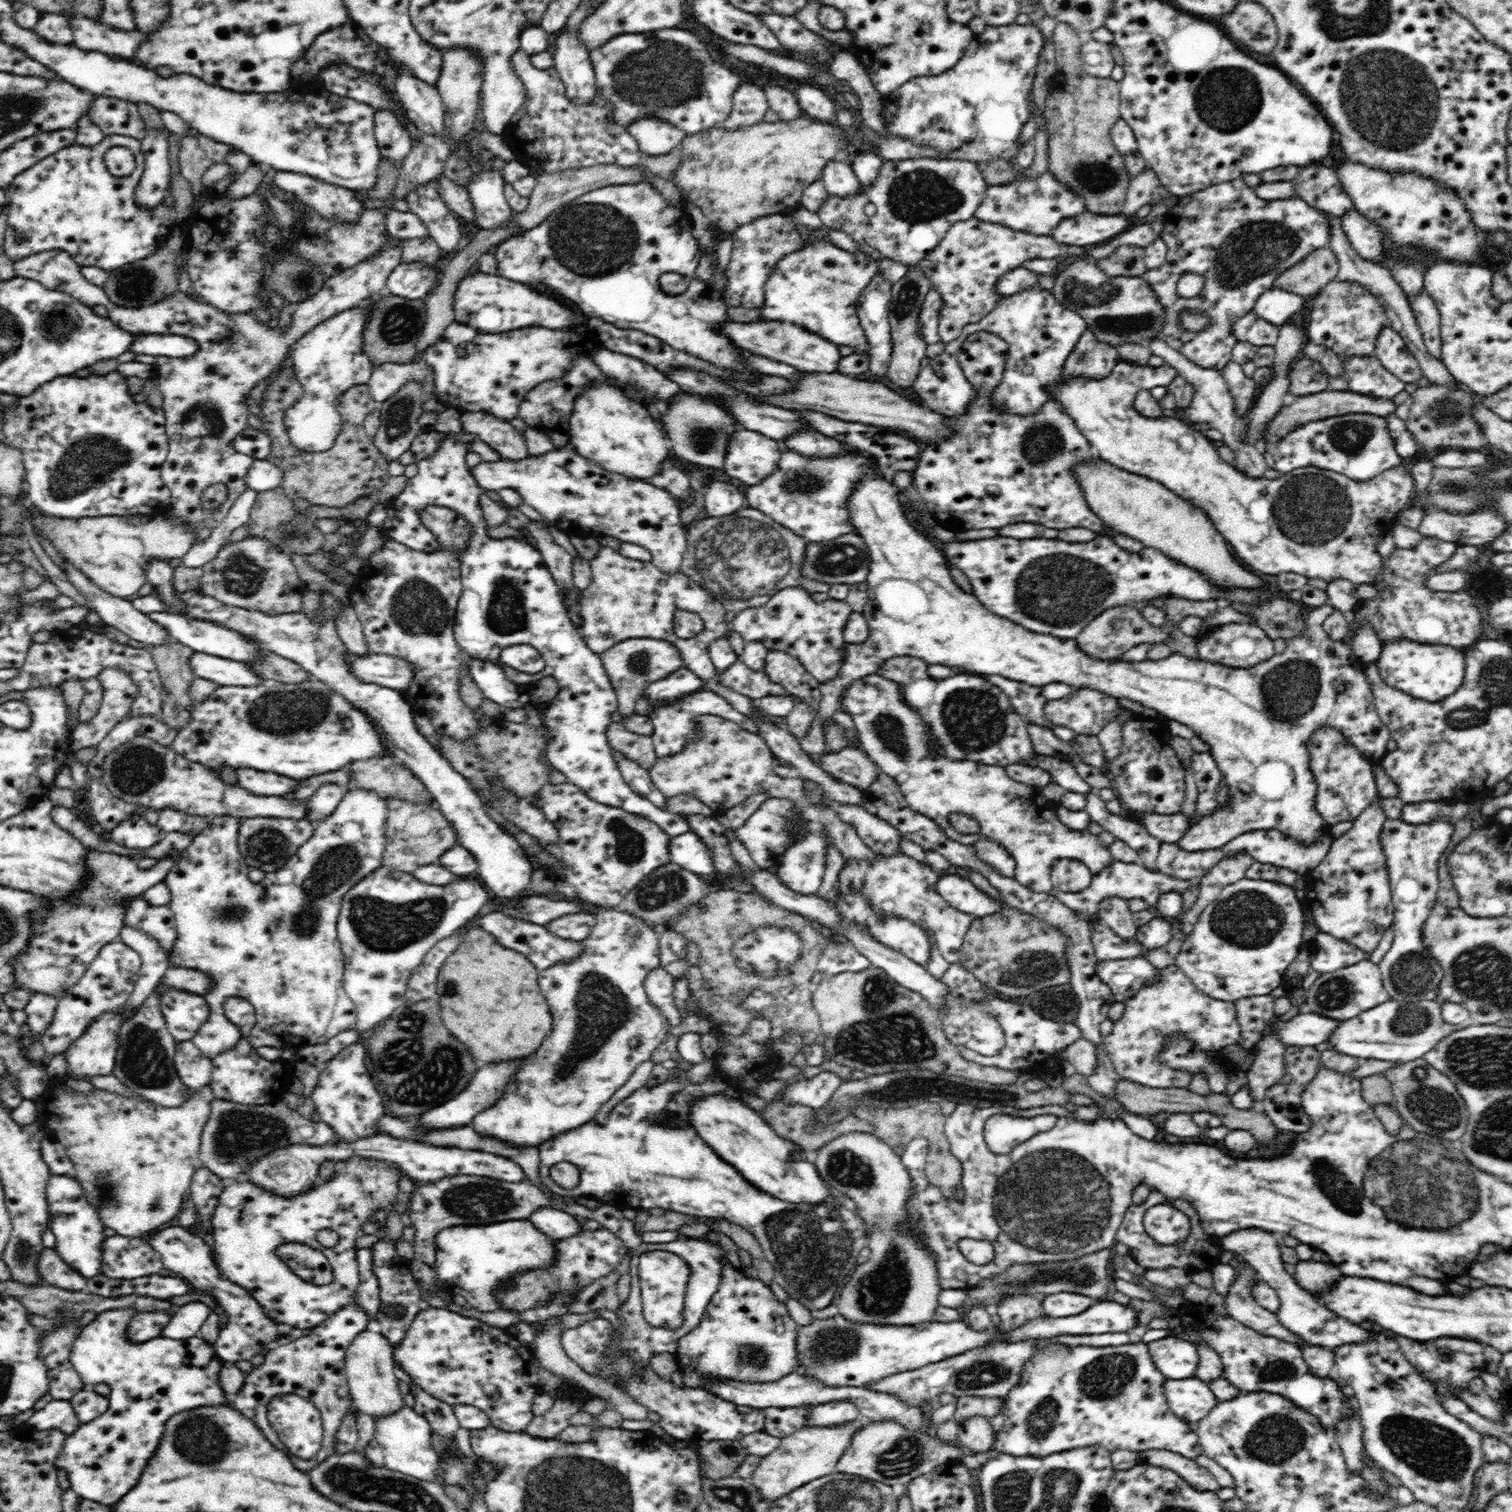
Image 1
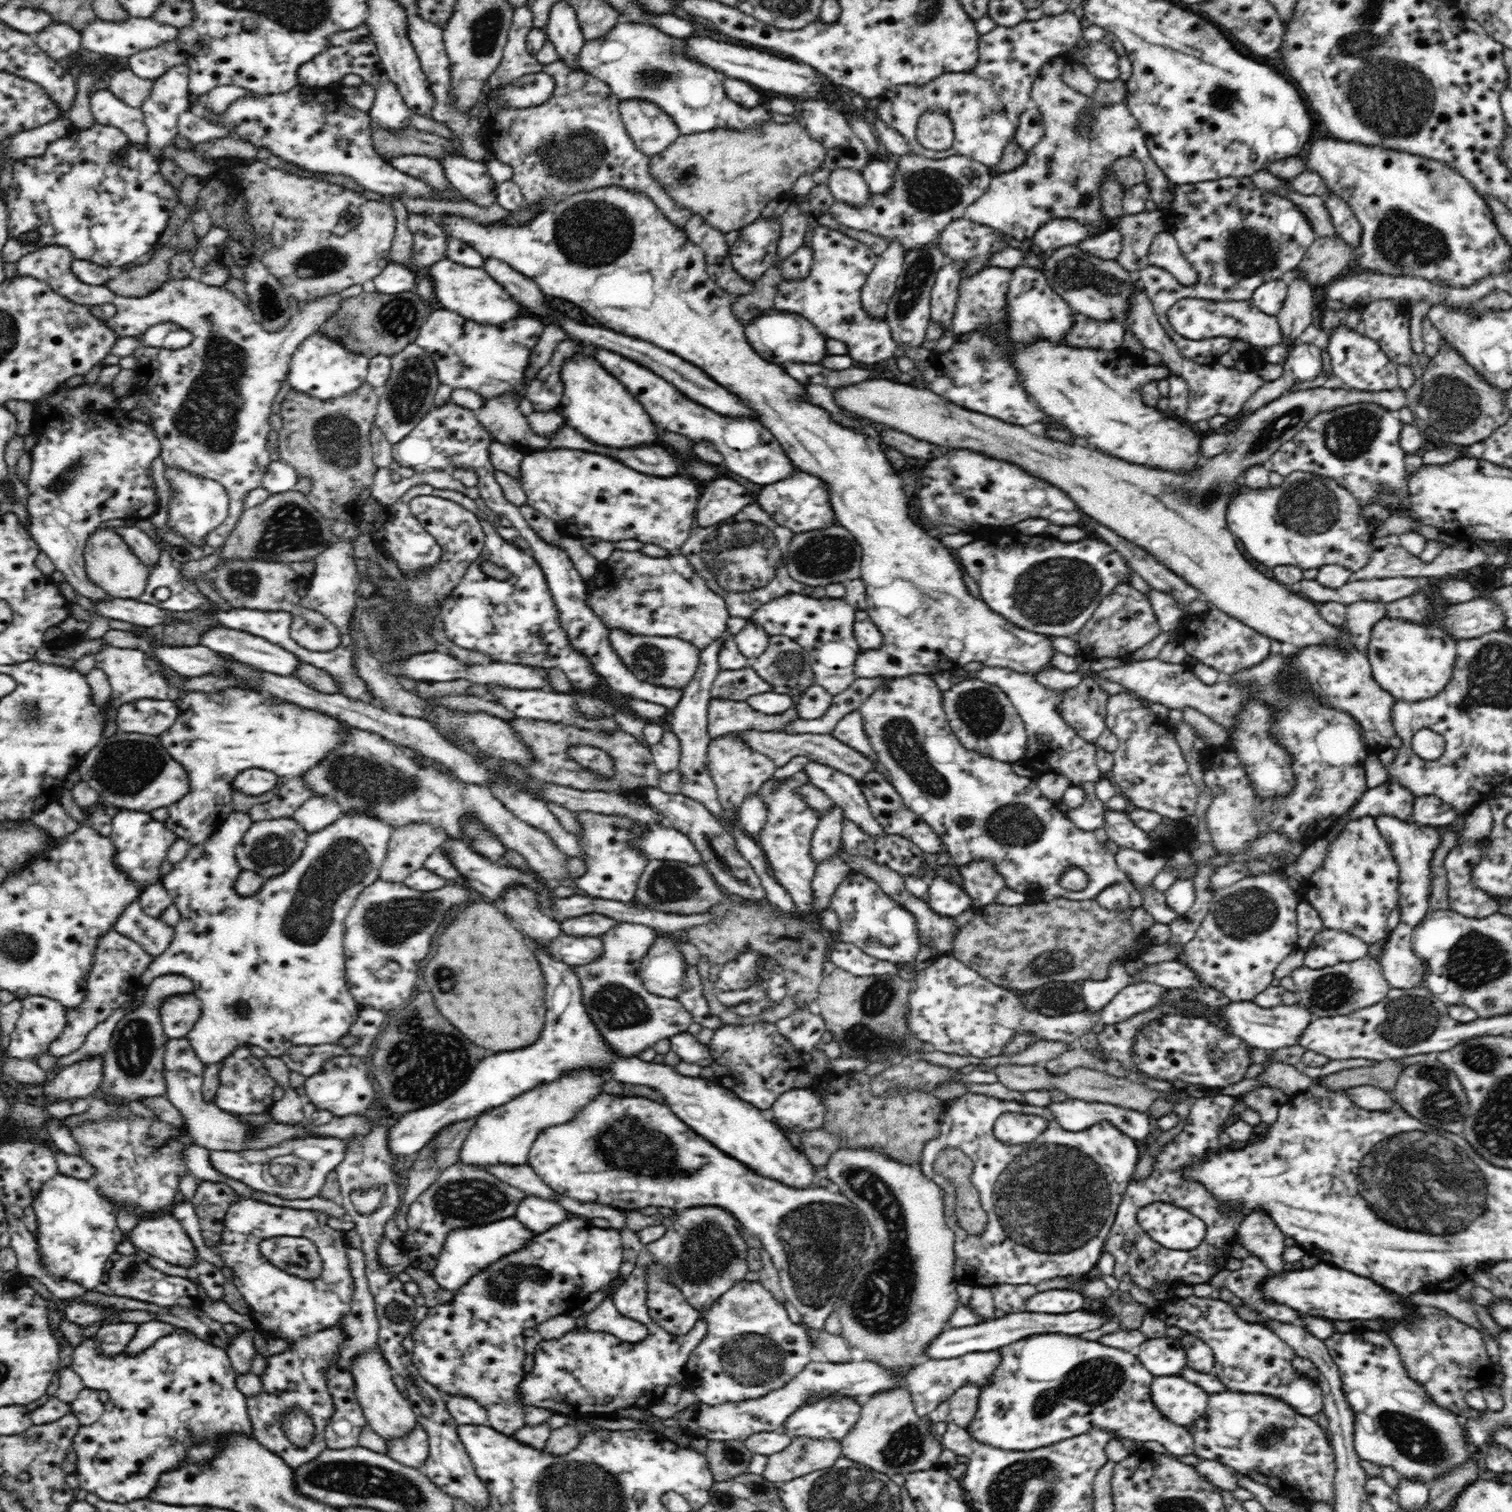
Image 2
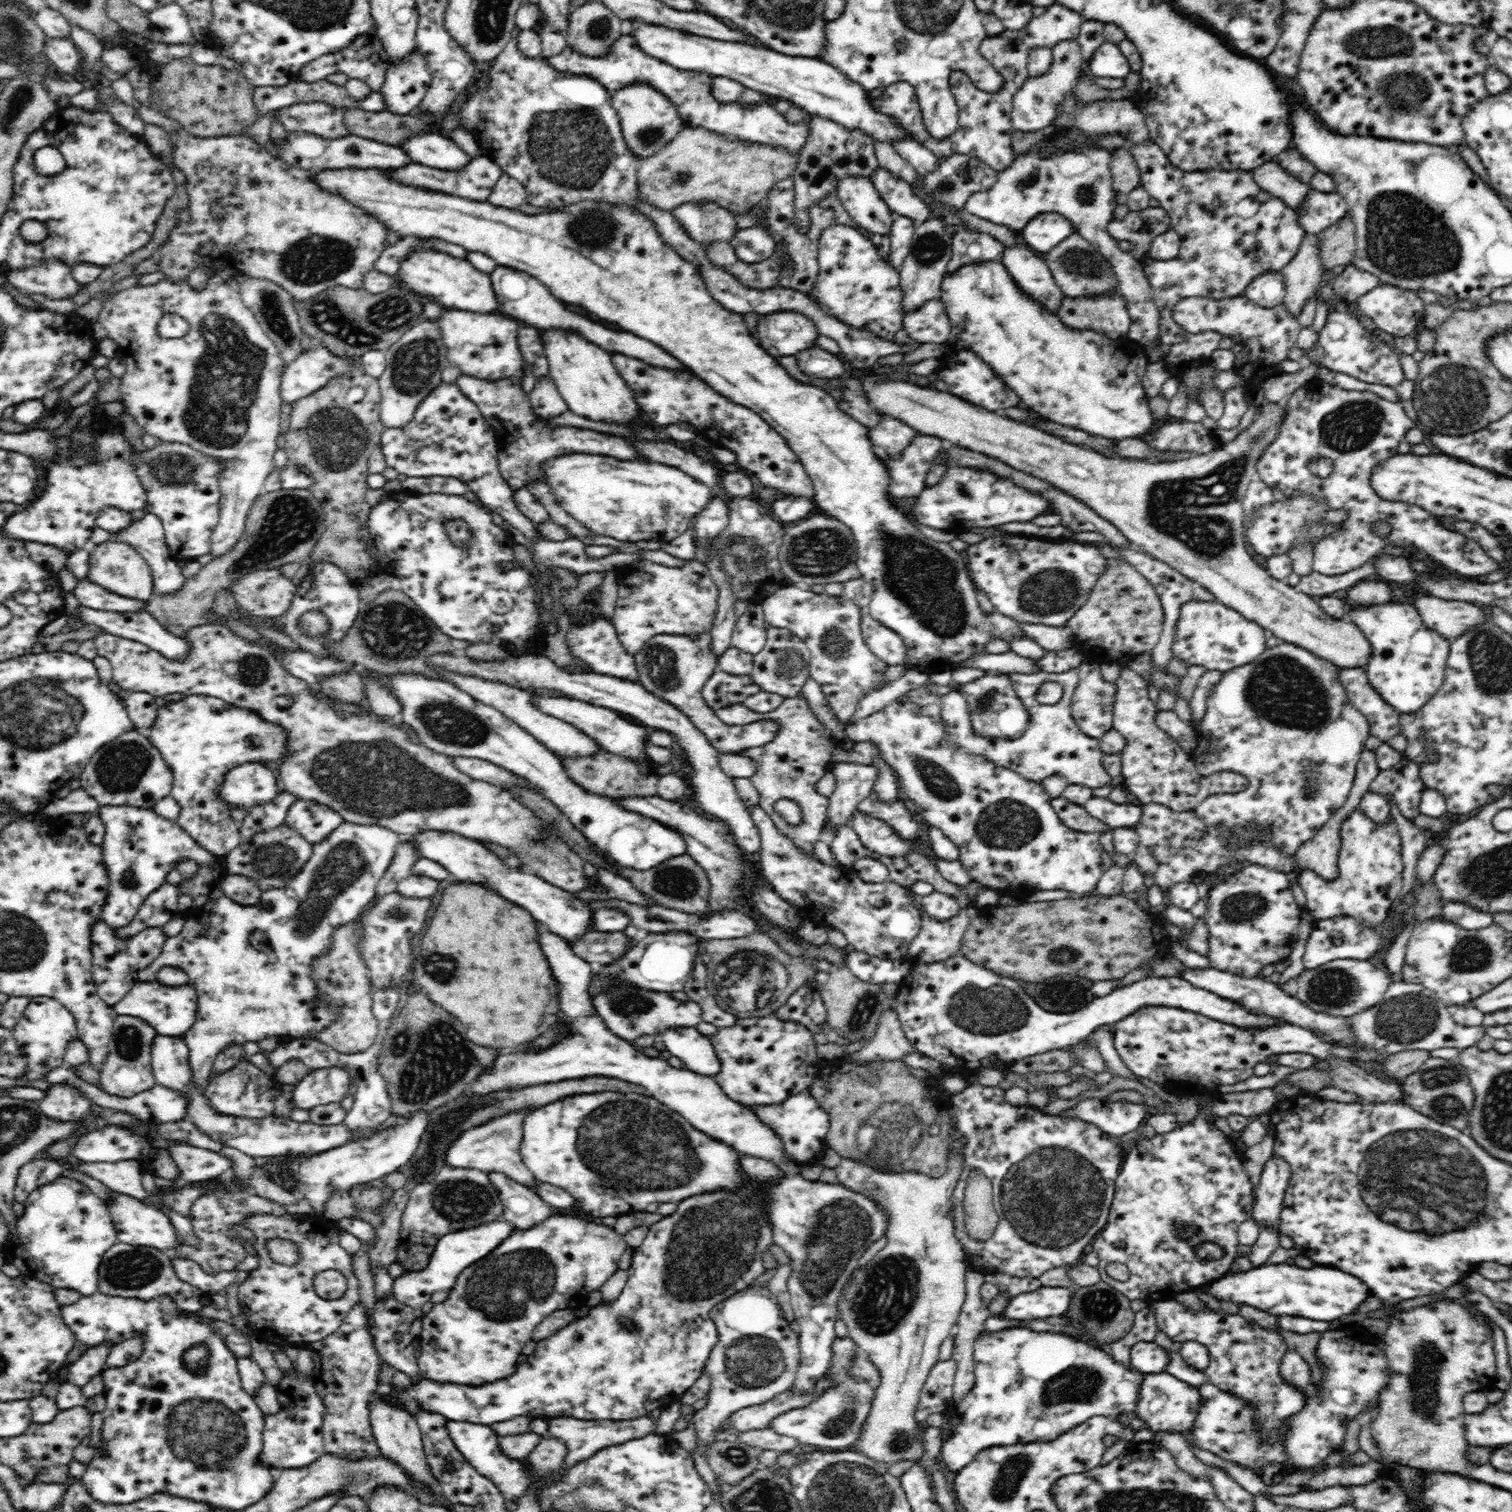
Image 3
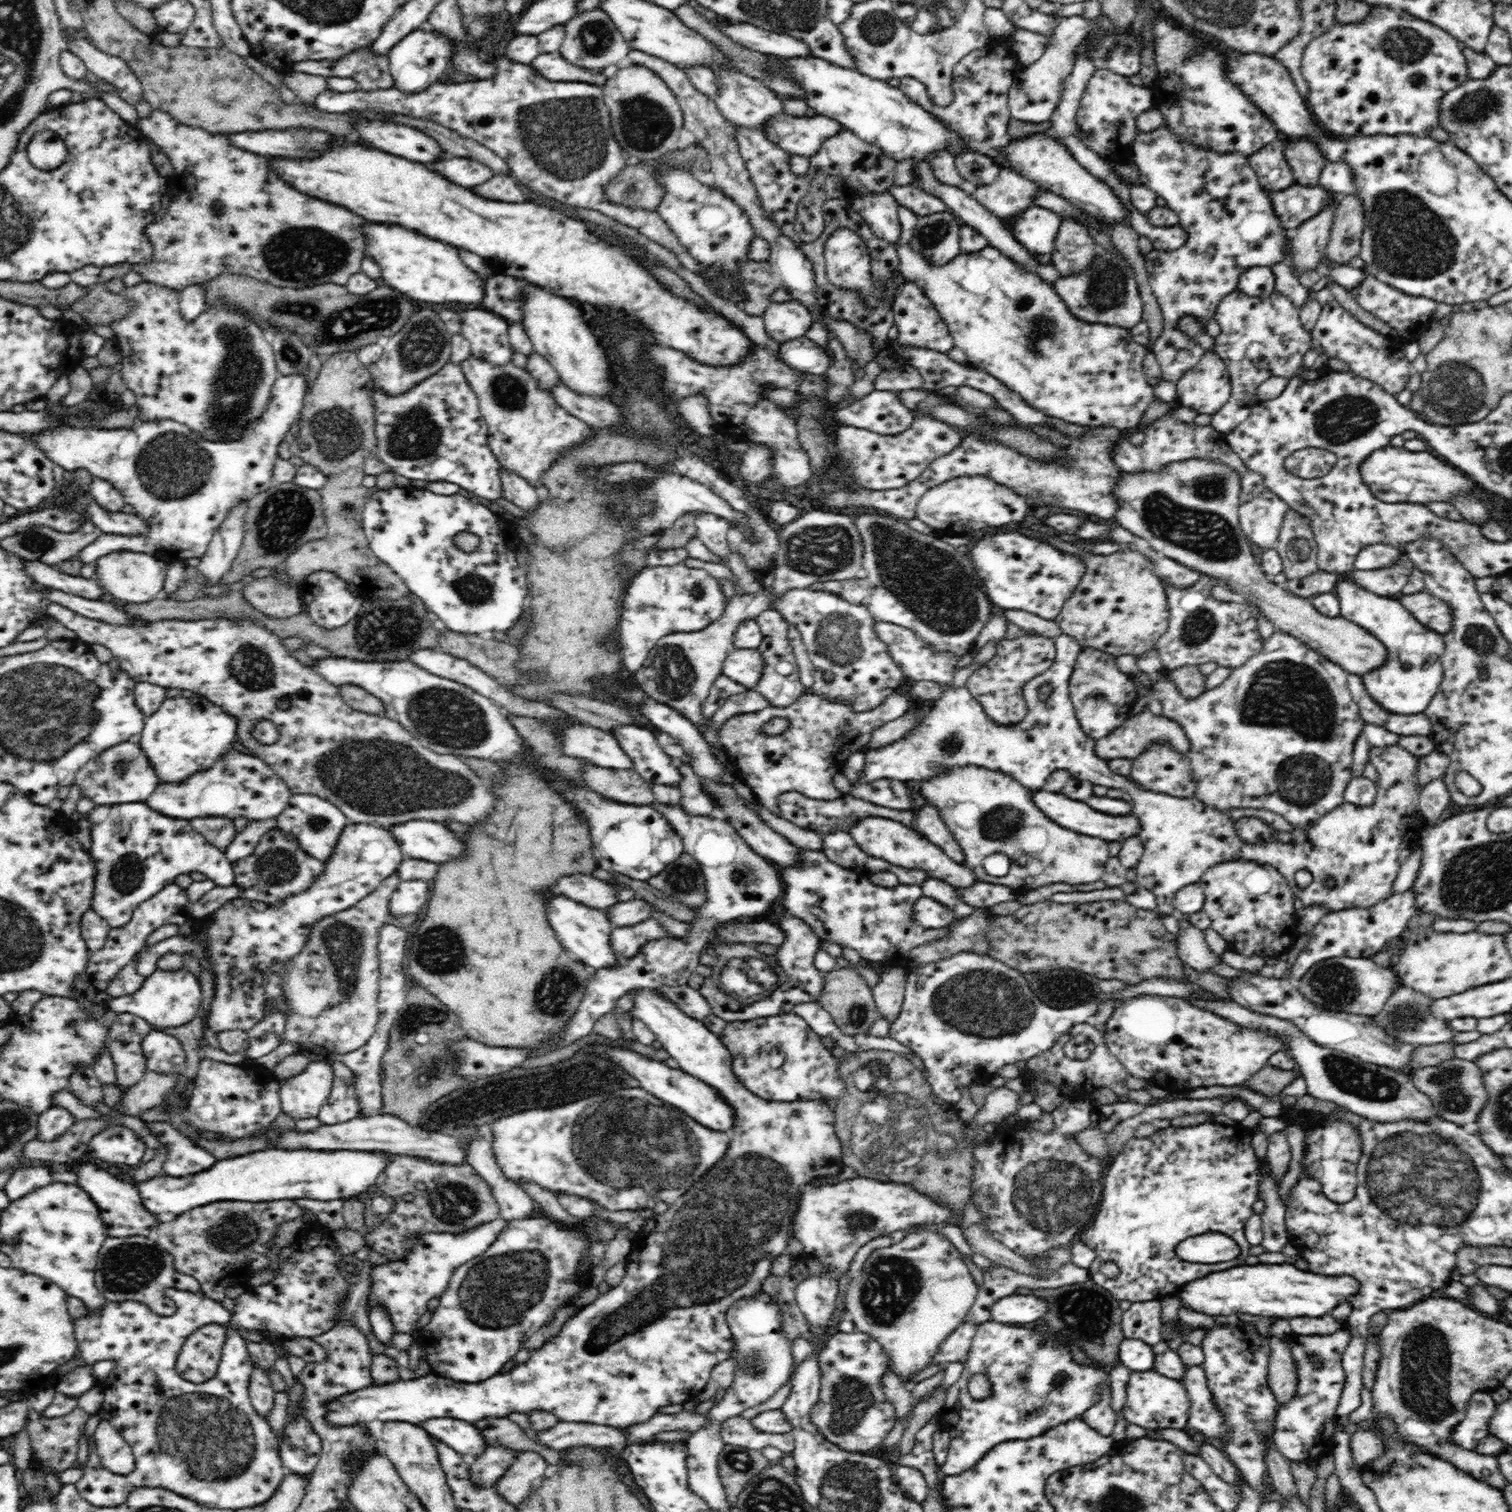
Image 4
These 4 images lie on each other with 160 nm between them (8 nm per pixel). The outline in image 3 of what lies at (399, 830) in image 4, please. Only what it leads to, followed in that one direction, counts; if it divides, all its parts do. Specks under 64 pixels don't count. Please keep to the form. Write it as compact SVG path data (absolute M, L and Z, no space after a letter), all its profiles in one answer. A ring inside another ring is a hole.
M427 830L414 835L413 843L419 848L422 857L435 860L444 866L448 872L454 874L456 880L486 884L488 888L496 890L512 904L526 908L536 922L542 923L548 931L566 941L574 941L577 937L591 931L593 912L585 906L585 902L576 898L574 893L546 882L522 866L508 865L480 841L473 841L456 833Z

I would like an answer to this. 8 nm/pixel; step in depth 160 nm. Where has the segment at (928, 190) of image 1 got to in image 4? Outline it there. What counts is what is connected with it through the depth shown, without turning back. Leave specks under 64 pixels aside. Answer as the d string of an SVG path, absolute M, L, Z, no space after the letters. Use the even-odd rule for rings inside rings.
M970 151L954 155L954 165L964 180L978 186L992 184L1001 169L990 157Z

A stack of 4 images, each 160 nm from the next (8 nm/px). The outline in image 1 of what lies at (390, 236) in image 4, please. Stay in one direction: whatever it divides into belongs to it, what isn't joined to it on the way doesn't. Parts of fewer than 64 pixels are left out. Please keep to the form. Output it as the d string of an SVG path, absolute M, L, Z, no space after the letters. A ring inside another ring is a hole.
M480 270L471 272L458 283L453 299L455 321L484 334L496 334L526 326L544 326L550 330L560 330L574 324L574 320L586 320L582 316L574 316L574 312L570 312L566 306L560 306L560 302L534 292L526 284L510 282L498 275L486 274Z

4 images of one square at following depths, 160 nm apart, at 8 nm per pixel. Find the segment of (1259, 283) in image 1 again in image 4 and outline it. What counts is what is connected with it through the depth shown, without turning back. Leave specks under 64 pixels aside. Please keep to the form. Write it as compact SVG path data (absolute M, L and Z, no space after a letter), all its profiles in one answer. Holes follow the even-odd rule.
M1162 126L1158 127L1156 130L1148 131L1147 133L1138 133L1134 137L1134 140L1132 140L1132 162L1134 162L1139 170L1140 175L1138 182L1150 188L1150 190L1153 190L1157 196L1162 196L1162 198L1166 200L1166 206L1178 216L1178 225L1188 233L1186 244L1180 246L1179 249L1156 252L1156 266L1158 266L1158 268L1152 268L1152 256L1150 256L1149 253L1148 256L1146 256L1146 278L1163 316L1163 332L1155 341L1152 351L1157 361L1160 363L1162 380L1176 382L1183 374L1186 374L1188 370L1196 366L1196 363L1200 362L1200 359L1206 352L1205 348L1202 348L1199 342L1192 340L1183 330L1179 329L1178 323L1185 316L1190 316L1194 317L1194 321L1198 321L1200 326L1205 327L1211 320L1219 302L1231 292L1238 290L1237 286L1239 285L1241 274L1245 273L1246 269L1257 266L1271 267L1273 264L1286 262L1285 256L1287 255L1287 246L1290 244L1291 236L1287 234L1288 229L1281 225L1280 219L1278 219L1278 215L1276 215L1276 211L1274 211L1268 191L1259 183L1259 178L1254 172L1254 169L1248 164L1247 158L1242 157L1242 155L1238 153L1224 153L1223 155L1218 155L1214 153L1214 151L1196 148L1194 145L1190 145L1190 143L1180 143L1180 141L1176 139L1176 135L1172 135L1170 129L1166 129L1166 127Z

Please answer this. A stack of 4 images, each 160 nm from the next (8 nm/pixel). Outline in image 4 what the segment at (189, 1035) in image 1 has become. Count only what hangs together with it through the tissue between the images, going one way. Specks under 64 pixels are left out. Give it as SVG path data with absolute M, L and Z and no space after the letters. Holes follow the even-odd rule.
M185 969L180 972L163 972L156 970L152 976L148 976L134 994L118 999L106 1001L108 1009L115 1014L130 1013L143 1018L156 1031L178 1028L188 1024L198 1012L202 1002L202 991L198 980Z

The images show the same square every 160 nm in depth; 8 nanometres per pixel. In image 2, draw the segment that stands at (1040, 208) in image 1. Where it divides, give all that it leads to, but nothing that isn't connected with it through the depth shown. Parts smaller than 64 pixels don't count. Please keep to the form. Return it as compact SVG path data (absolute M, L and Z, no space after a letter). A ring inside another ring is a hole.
M1058 55L1043 64L1036 82L1032 85L1031 101L1039 109L1040 115L1042 115L1044 134L1036 143L1036 146L1031 148L1031 151L1025 158L1024 164L1007 173L992 177L988 190L967 208L966 218L970 221L992 226L1000 232L1013 236L1015 239L1023 240L1025 238L1034 238L1036 231L1045 222L1056 220L1056 218L1068 218L1089 224L1091 226L1091 236L1097 237L1105 231L1102 228L1102 224L1105 222L1106 217L1100 208L1100 195L1098 195L1100 182L1104 178L1104 168L1108 164L1113 164L1116 159L1126 155L1132 155L1132 157L1141 160L1150 200L1156 206L1155 211L1162 213L1172 202L1173 189L1171 188L1171 184L1166 175L1164 175L1164 172L1154 163L1154 159L1150 157L1148 147L1146 146L1146 137L1144 137L1138 121L1134 119L1134 116L1132 116L1132 113L1126 107L1125 101L1107 107L1100 107L1095 112L1095 117L1091 124L1091 134L1093 134L1093 137L1078 135L1074 131L1074 122L1078 120L1078 116L1084 110L1084 106L1090 104L1090 97L1082 93L1077 93L1061 80L1067 62L1068 60L1063 55Z

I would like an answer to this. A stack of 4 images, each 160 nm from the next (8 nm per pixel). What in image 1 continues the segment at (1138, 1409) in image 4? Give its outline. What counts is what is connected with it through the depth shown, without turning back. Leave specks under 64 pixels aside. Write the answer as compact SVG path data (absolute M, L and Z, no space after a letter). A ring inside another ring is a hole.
M1198 1378L1166 1379L1164 1395L1170 1411L1186 1423L1200 1422L1219 1402L1206 1382Z

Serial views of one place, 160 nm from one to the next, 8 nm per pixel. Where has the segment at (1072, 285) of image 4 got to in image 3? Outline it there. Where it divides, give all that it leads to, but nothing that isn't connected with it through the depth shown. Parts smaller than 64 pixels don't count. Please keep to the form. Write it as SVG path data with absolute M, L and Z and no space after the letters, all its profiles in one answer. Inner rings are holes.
M1120 292L1099 297L1064 297L1057 315L1070 329L1096 331L1108 339L1119 339L1129 332L1130 315Z

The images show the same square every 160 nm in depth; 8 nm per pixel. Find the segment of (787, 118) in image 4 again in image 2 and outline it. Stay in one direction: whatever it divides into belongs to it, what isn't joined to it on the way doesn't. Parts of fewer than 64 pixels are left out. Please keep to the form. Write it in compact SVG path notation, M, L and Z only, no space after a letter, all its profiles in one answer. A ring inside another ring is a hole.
M620 21L608 34L586 41L577 62L585 73L608 85L619 101L652 101L672 117L682 135L724 127L746 130L771 120L771 112L760 105L746 109L730 100L724 88L726 75L687 56L686 45L686 38L674 38L653 25Z

